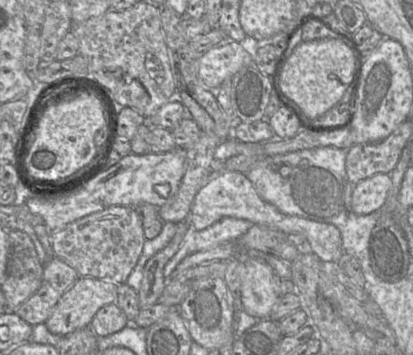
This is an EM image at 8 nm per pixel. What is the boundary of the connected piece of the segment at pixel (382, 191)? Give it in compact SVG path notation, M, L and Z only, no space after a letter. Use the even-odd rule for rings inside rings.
M378 173L358 182L352 191L352 211L367 215L379 210L385 204L391 186L391 177L387 173Z

